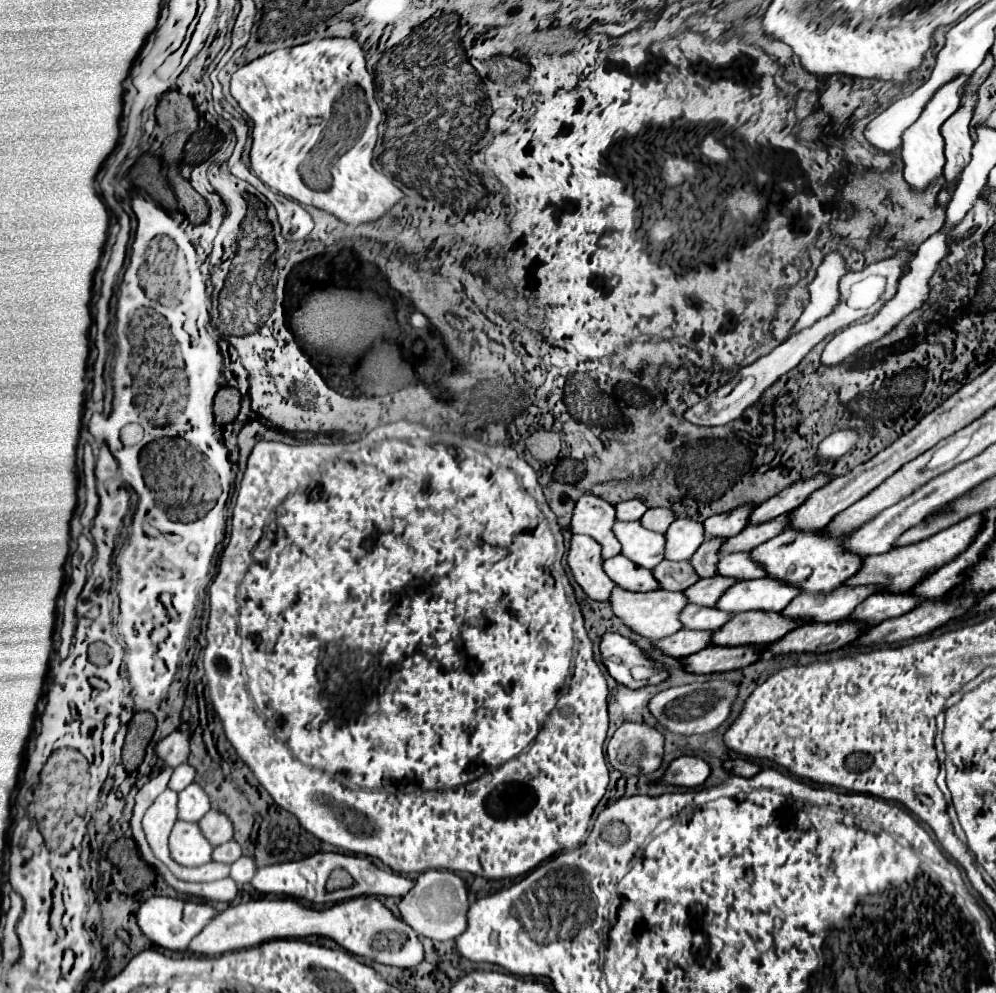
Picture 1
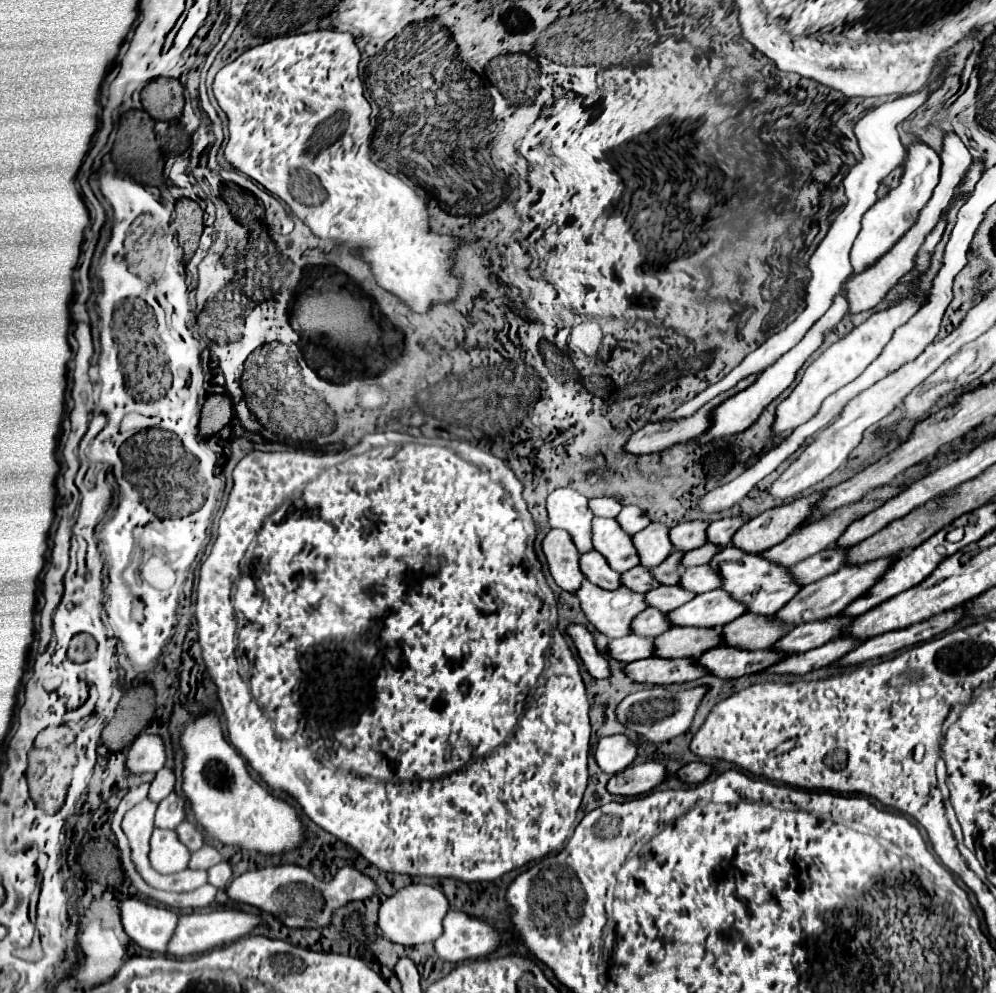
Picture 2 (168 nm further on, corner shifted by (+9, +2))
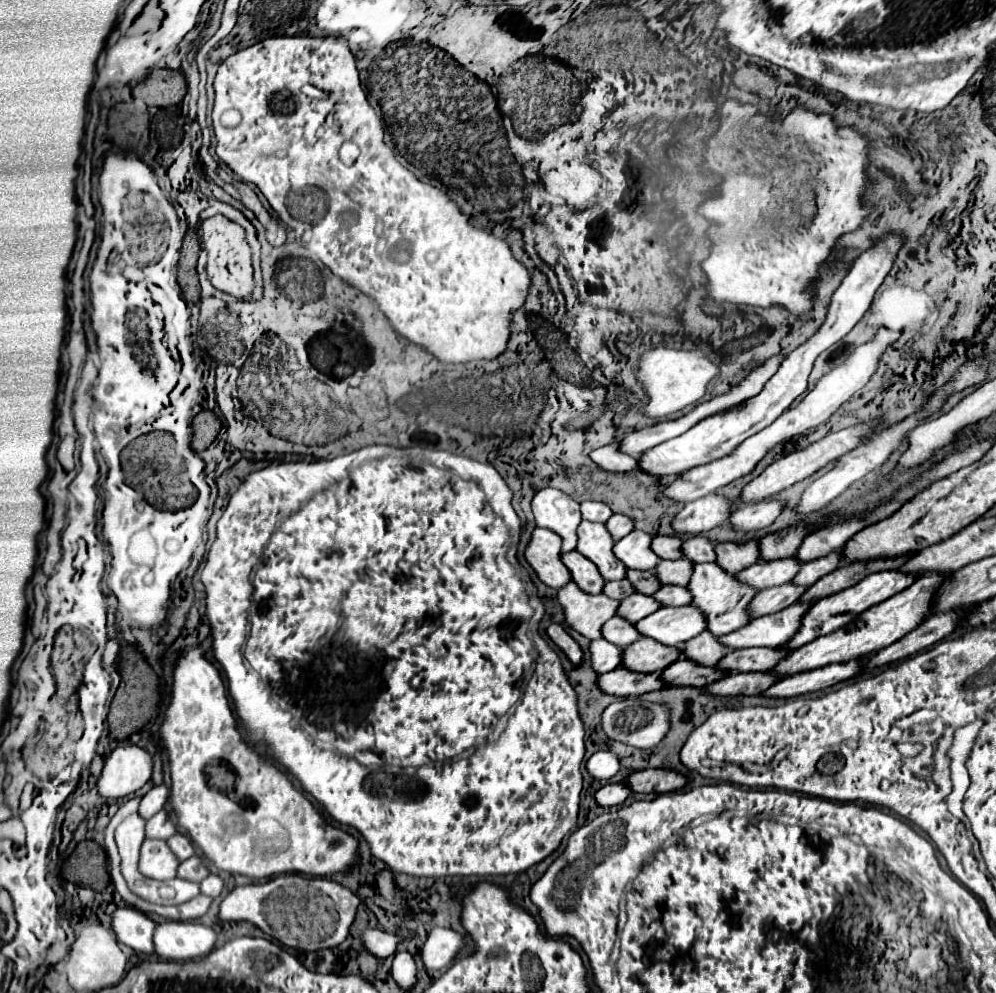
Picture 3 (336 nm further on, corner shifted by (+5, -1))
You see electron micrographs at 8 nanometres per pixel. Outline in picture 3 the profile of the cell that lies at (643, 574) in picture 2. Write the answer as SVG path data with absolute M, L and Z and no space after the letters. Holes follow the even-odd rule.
M621 579L621 581L609 581L609 583L605 585L603 593L609 595L609 597L613 597L613 599L617 599L617 601L623 601L625 597L629 597L629 595L633 595L633 593L637 593L637 591L635 591L635 587L629 583L629 579Z

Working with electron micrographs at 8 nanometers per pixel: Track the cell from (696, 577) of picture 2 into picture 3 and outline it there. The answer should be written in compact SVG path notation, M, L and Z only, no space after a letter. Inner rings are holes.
M663 585L663 589L659 589L659 593L655 593L655 599L663 601L663 605L689 605L693 601L693 595L687 587L679 587L679 585Z

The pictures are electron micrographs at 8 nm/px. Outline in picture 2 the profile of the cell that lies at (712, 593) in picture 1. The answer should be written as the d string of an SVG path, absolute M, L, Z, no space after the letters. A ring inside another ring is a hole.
M659 586L651 592L647 592L645 598L647 598L647 606L657 608L661 612L671 612L677 606L681 606L681 604L689 602L691 598L695 598L695 594L687 592L679 586Z

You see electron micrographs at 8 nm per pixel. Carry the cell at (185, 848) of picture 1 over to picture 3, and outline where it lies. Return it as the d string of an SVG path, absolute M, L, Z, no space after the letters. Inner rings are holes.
M145 839L141 847L139 871L151 879L173 879L177 875L179 859L163 839Z

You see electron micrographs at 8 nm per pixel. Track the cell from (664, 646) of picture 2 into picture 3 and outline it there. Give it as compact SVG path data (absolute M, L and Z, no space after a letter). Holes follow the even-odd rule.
M641 637L635 645L629 645L623 651L623 667L639 673L661 673L671 663L681 659L679 647L661 645L651 637Z

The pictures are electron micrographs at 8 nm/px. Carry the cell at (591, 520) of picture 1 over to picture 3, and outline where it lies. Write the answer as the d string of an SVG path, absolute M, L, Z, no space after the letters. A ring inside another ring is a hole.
M547 487L533 497L533 515L537 527L551 529L563 539L563 553L577 549L577 527L581 523L581 509L567 493Z

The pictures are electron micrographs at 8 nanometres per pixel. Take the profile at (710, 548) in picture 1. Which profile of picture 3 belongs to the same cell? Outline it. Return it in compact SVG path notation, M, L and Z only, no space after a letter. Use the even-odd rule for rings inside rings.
M629 569L627 571L627 579L635 585L637 593L653 595L655 591L661 589L661 581L659 581L655 571L635 571L635 569Z

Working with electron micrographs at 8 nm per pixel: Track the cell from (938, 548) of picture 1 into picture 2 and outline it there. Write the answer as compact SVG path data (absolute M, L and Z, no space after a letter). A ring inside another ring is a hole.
M881 558L875 562L867 562L863 566L843 566L839 572L813 582L809 586L803 586L803 590L799 590L799 594L795 594L795 598L791 598L791 602L787 602L787 606L783 606L783 610L777 610L773 614L775 622L785 624L787 628L795 628L799 626L799 622L813 622L815 618L829 618L831 614L839 614L843 610L843 606L849 606L855 598L859 598L859 594L867 592L875 580L879 580L879 576L891 566L893 558Z

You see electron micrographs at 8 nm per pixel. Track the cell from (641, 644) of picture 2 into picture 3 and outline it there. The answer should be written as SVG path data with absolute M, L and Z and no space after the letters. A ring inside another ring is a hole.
M605 639L591 641L591 661L593 661L593 669L597 673L609 673L609 671L621 667L623 649L617 645L611 645Z

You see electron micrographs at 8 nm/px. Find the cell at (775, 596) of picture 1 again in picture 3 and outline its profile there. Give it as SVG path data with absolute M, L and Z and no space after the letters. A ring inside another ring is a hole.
M695 605L685 607L663 607L659 613L645 617L637 623L637 629L665 645L683 647L689 639L697 637L709 627L707 617Z

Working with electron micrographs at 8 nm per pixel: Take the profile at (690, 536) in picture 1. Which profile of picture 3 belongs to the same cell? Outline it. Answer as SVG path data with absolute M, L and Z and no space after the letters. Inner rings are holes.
M633 531L615 545L615 555L627 565L627 569L655 569L661 561L651 549L653 535L645 531Z

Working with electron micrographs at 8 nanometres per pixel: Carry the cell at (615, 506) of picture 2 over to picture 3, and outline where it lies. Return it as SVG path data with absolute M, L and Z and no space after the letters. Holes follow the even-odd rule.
M585 501L585 503L581 503L581 513L583 513L583 519L599 521L599 523L605 523L613 515L609 505L599 503L599 501Z

